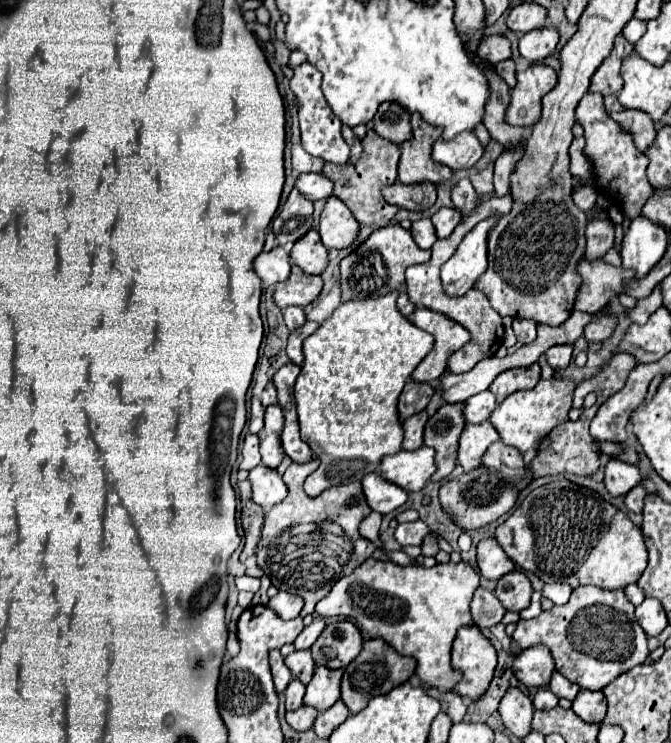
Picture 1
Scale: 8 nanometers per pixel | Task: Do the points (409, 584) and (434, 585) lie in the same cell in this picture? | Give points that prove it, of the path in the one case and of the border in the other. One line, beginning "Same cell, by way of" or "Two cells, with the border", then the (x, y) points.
Same cell, by way of (412, 594)

